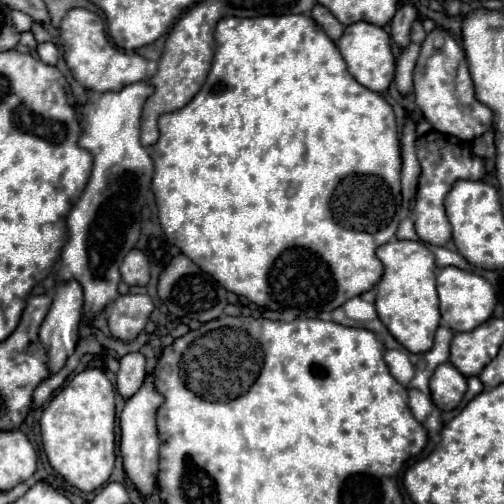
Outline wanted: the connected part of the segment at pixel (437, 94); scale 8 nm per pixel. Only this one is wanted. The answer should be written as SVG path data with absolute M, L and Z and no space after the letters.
M442 28L432 30L422 42L422 52L414 68L414 96L424 118L442 134L450 134L460 140L474 140L492 126L492 110L476 100L464 50Z

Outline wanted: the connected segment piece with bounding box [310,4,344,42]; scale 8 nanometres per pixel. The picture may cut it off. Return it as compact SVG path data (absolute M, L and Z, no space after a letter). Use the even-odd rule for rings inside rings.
M316 4L314 8L312 8L312 12L310 12L310 16L314 18L314 22L328 34L328 38L330 40L338 40L340 36L342 36L342 32L344 32L344 26L322 6L322 4Z

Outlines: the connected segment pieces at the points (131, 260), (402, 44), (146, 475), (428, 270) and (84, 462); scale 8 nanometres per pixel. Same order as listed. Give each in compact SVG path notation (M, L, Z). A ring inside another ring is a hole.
M136 248L128 252L128 256L120 266L120 274L128 286L146 286L150 280L150 270L148 270L148 258L144 256L144 252Z
M406 4L406 6L400 6L398 12L394 14L392 22L390 22L390 38L394 44L398 44L400 50L406 50L408 44L410 44L410 26L412 22L416 20L416 8Z
M146 376L146 382L142 388L126 400L126 406L120 414L120 454L122 464L126 470L126 476L132 480L132 484L138 488L142 498L152 496L156 486L156 474L158 474L158 434L156 434L156 410L162 404L162 396L152 388L152 376Z
M394 240L376 250L376 256L384 264L384 276L376 290L376 312L388 332L408 352L428 352L434 342L434 332L440 324L434 256L422 242Z
M98 368L78 374L46 406L40 428L42 444L50 466L72 486L82 492L100 488L114 468L114 388Z

